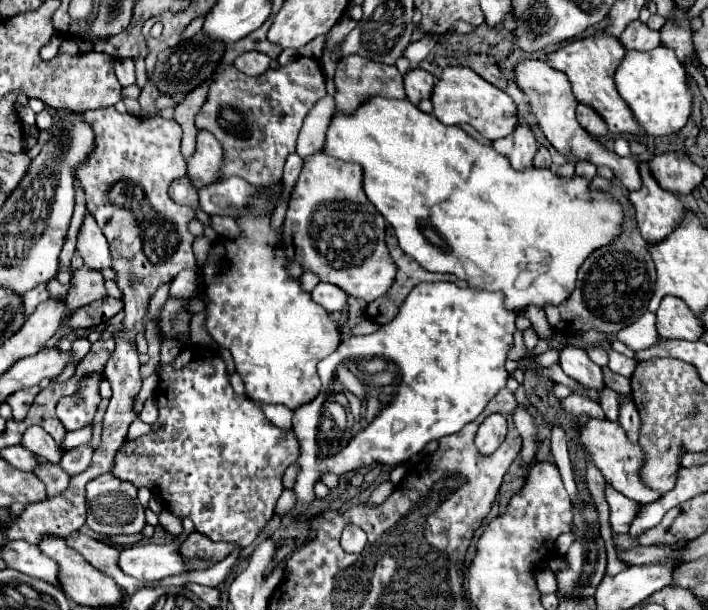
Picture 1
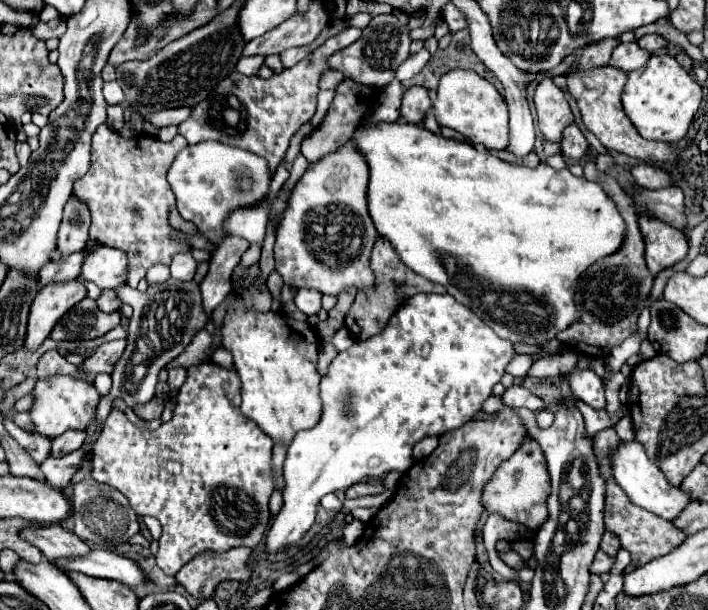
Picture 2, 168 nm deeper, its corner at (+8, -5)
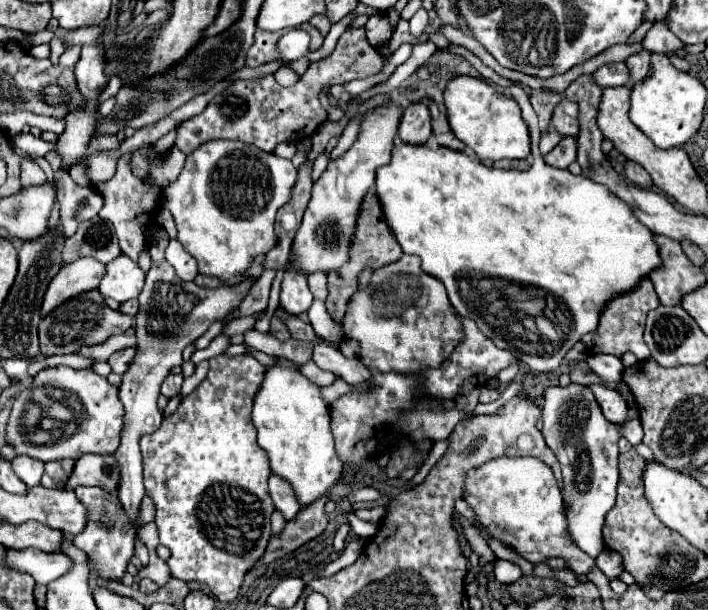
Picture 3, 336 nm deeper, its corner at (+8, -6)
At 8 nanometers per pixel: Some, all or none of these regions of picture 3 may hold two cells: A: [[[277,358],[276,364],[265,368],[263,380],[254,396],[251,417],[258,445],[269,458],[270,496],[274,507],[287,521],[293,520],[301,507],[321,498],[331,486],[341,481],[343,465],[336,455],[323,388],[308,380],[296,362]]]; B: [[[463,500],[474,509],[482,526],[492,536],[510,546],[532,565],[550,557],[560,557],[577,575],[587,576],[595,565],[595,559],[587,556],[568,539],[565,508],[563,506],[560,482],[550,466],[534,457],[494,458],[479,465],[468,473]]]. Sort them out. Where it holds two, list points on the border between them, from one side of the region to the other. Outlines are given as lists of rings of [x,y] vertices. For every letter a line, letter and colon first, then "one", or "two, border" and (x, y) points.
A: two, border (271, 473), (281, 475), (292, 486), (297, 502), (301, 506)
B: one

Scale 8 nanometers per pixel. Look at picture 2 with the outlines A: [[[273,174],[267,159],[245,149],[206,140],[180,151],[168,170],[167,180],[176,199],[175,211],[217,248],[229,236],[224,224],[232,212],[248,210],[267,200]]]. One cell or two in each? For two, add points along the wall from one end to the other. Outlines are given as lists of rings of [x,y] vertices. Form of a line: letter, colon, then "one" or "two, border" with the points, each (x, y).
A: one

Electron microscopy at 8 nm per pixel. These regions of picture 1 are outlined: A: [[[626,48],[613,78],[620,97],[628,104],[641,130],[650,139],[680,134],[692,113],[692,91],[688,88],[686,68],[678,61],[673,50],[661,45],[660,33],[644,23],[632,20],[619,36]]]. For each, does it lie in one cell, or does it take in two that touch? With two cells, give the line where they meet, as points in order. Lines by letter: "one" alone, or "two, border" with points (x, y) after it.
A: two, border (660, 45), (658, 44), (646, 50), (626, 50)

